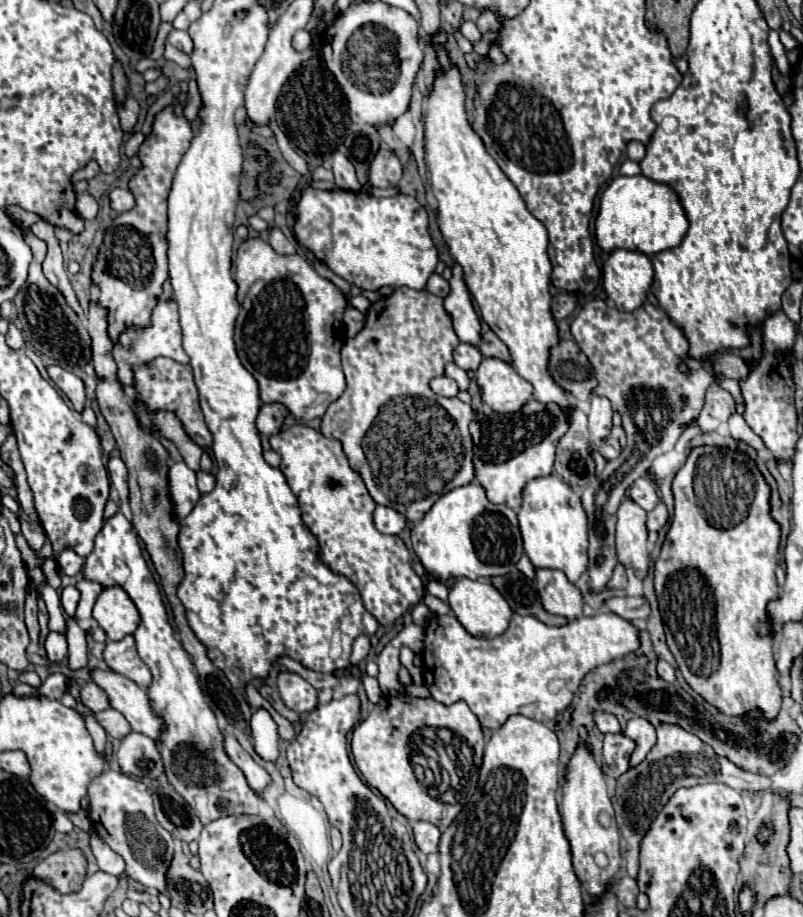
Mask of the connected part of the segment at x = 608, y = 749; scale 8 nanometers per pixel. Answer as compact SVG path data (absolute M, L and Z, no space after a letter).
M626 735L604 737L604 771L608 777L618 777L630 767L630 755L634 753L634 741Z

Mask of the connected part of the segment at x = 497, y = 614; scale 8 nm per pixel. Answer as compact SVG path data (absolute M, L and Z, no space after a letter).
M458 579L454 583L454 587L450 589L448 595L448 605L454 611L456 619L462 623L462 627L480 639L494 639L498 635L502 635L510 623L512 617L512 609L506 603L506 599L490 585L490 583L480 583L480 581L472 581L472 579Z

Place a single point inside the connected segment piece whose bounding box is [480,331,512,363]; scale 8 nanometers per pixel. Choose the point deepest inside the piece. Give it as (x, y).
(491, 346)

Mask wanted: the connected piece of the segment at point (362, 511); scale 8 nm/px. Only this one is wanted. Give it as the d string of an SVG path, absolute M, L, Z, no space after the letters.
M312 427L282 429L280 433L270 437L270 445L276 453L282 455L280 471L286 475L288 485L298 499L304 527L318 539L322 563L326 563L336 575L344 575L358 587L366 609L378 619L380 625L394 623L402 613L406 613L424 597L424 583L414 573L410 565L410 553L402 543L402 539L392 535L382 535L376 531L372 523L372 511L376 503L368 495L362 477L350 469L342 445L336 439L326 439L322 433L318 433Z

